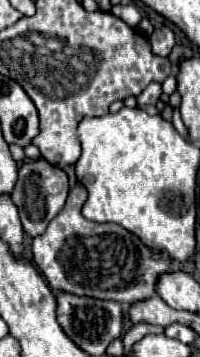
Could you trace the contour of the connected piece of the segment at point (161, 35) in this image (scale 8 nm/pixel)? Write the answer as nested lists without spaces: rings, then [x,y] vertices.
[[[160,27],[160,29],[154,29],[154,33],[150,35],[150,43],[152,43],[154,55],[168,57],[176,41],[174,41],[174,33],[168,27]]]

